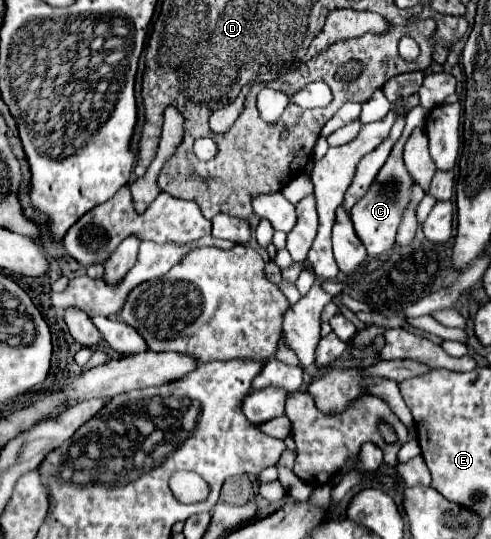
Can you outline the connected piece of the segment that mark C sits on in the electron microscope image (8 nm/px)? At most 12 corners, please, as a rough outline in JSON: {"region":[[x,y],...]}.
{"region":[[421,105],[377,181],[351,209],[367,257],[395,245],[397,227],[411,201],[413,177],[403,163],[409,133],[426,122]]}

